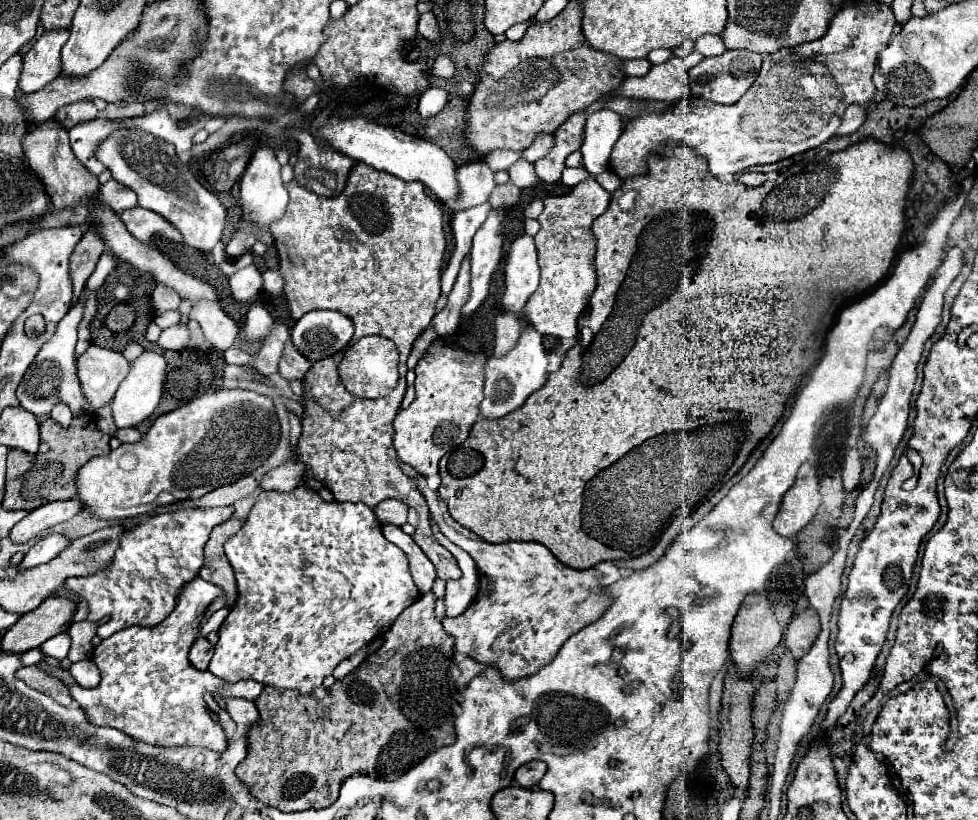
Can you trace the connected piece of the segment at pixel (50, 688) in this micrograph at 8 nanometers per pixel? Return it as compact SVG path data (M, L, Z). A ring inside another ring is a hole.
M25 666L25 668L19 668L17 676L19 676L23 682L27 682L31 688L49 694L49 696L55 698L59 704L69 706L69 704L73 702L69 686L67 686L63 680L59 680L59 678L47 674L45 670L41 670L39 666Z

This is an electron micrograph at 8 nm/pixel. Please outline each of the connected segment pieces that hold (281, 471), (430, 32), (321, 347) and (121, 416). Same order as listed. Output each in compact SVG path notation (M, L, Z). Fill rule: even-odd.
M289 460L279 468L273 468L271 472L267 472L261 480L261 488L263 490L281 490L281 492L289 492L293 488L297 488L299 484L303 484L307 476L307 466L299 460Z
M427 12L427 14L421 14L421 18L419 18L419 34L425 38L425 40L429 40L429 42L441 42L441 32L439 32L439 24L437 24L437 18L435 18L435 14L431 14L431 12Z
M313 310L297 320L291 330L293 346L311 362L343 350L353 336L353 322L333 310Z
M143 352L131 364L127 378L121 382L121 386L112 400L112 415L117 428L133 428L155 412L155 408L163 396L163 380L165 380L165 358L155 352Z

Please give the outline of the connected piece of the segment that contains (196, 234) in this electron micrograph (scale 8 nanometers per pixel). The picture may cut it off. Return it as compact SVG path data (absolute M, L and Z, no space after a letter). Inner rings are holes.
M117 128L103 142L99 142L95 158L99 158L99 162L111 170L111 176L117 182L125 184L137 194L139 206L169 220L183 234L185 244L205 252L219 242L227 212L217 196L195 180L195 176L189 172L189 166L177 156L173 144L143 130Z

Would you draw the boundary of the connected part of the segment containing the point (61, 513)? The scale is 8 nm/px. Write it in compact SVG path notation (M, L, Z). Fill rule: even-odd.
M65 500L65 502L53 502L43 504L37 510L31 510L29 516L25 516L19 524L13 526L9 532L9 540L13 544L23 544L35 536L39 536L43 530L57 526L61 522L71 520L75 514L79 514L83 508L79 508L77 500Z

